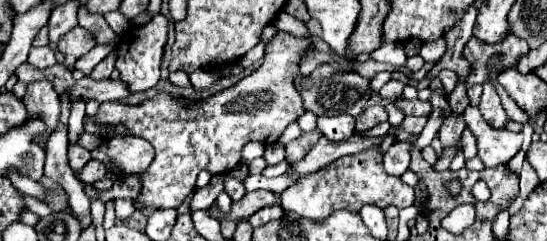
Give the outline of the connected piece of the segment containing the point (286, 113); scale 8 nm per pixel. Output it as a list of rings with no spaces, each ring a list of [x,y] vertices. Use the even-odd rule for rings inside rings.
[[[278,32],[266,46],[262,66],[234,86],[200,100],[176,98],[160,92],[138,106],[102,102],[96,118],[84,118],[84,132],[112,138],[116,136],[114,128],[122,126],[128,136],[140,136],[156,146],[156,156],[148,170],[134,174],[140,180],[140,192],[134,198],[134,206],[140,210],[178,208],[192,192],[200,170],[208,170],[212,174],[230,172],[238,166],[240,152],[246,142],[256,140],[262,144],[274,144],[282,130],[304,114],[302,98],[292,80],[298,74],[298,60],[306,48],[310,48],[308,40]]]

